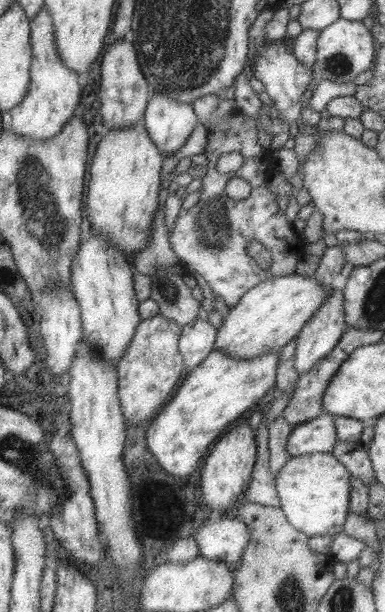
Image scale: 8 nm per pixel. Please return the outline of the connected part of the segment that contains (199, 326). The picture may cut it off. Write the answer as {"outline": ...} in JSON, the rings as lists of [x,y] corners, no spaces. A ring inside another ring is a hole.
{"outline":[[[200,318],[181,328],[178,348],[186,368],[192,370],[215,350],[216,337],[216,328]]]}

